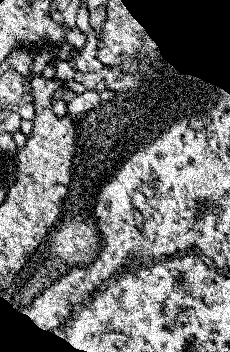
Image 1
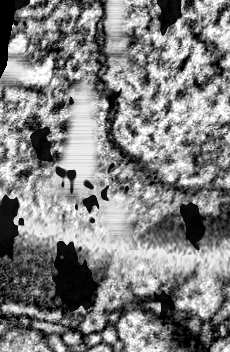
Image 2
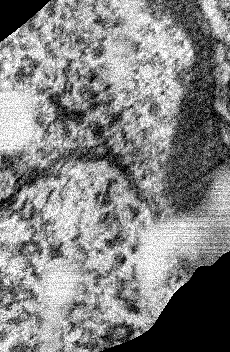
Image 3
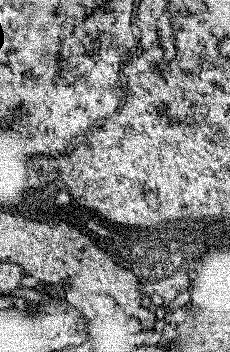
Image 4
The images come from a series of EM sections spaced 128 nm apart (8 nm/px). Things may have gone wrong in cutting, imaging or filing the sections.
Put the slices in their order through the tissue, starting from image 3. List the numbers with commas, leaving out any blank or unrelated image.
3, 2, 4, 1

